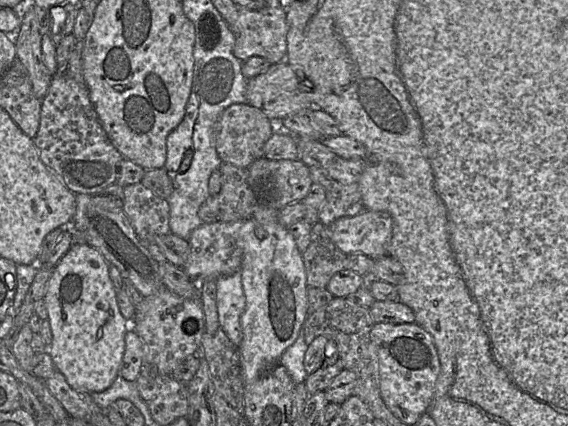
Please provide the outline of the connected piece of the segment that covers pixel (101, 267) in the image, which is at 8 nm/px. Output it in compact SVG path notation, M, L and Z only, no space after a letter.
M73 244L53 268L43 297L52 332L48 354L78 392L102 392L119 374L129 322L122 316L109 275L109 263L88 244Z

